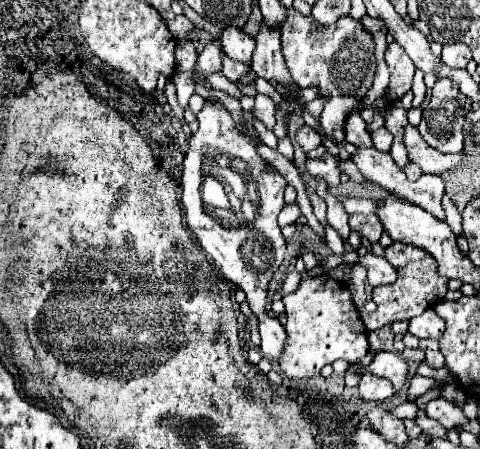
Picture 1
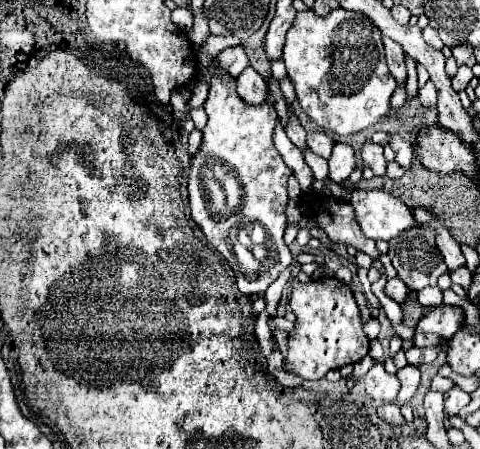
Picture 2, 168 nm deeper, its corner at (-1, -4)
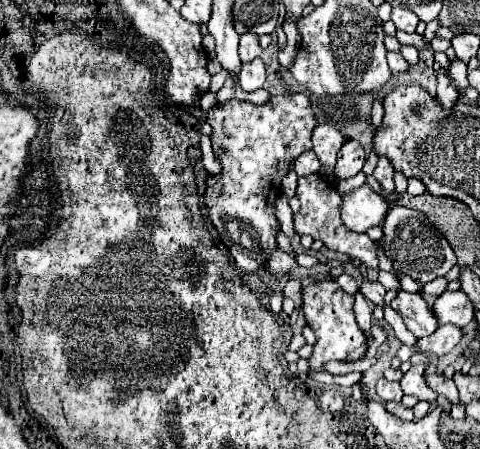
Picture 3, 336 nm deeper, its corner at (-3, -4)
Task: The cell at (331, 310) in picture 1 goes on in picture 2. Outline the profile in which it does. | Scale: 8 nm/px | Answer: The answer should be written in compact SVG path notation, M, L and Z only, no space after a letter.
M318 278L306 284L294 284L290 308L296 314L296 330L288 342L288 372L304 380L320 380L328 370L360 362L368 354L370 342L362 330L354 294L338 278Z

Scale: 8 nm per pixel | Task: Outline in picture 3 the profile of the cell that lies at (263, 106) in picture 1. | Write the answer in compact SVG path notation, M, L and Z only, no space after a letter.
M256 58L250 64L242 64L242 70L240 70L240 88L244 92L254 92L254 90L262 88L264 80L266 80L266 74L264 74L264 64L262 64L260 58Z

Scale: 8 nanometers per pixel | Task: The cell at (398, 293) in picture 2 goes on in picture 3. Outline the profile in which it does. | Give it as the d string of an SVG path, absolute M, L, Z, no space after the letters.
M398 290L396 298L390 302L390 306L404 318L406 328L416 338L430 336L438 328L436 316L432 314L432 310L428 308L428 304L422 300L420 294Z

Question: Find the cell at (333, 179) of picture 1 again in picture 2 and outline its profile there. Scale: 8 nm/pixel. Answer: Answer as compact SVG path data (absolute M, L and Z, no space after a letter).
M336 144L332 158L328 160L330 166L330 180L334 182L344 182L354 170L356 170L356 150L350 144Z

